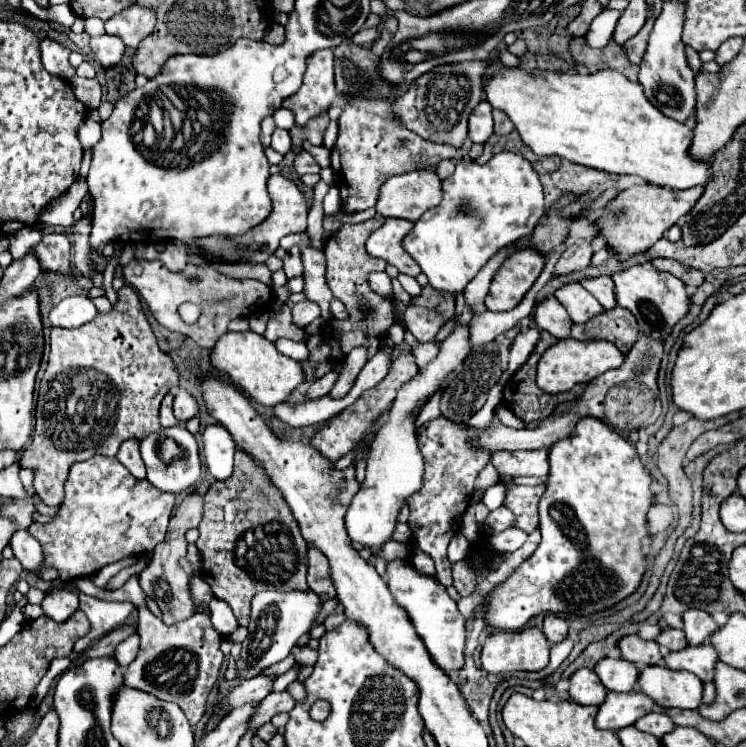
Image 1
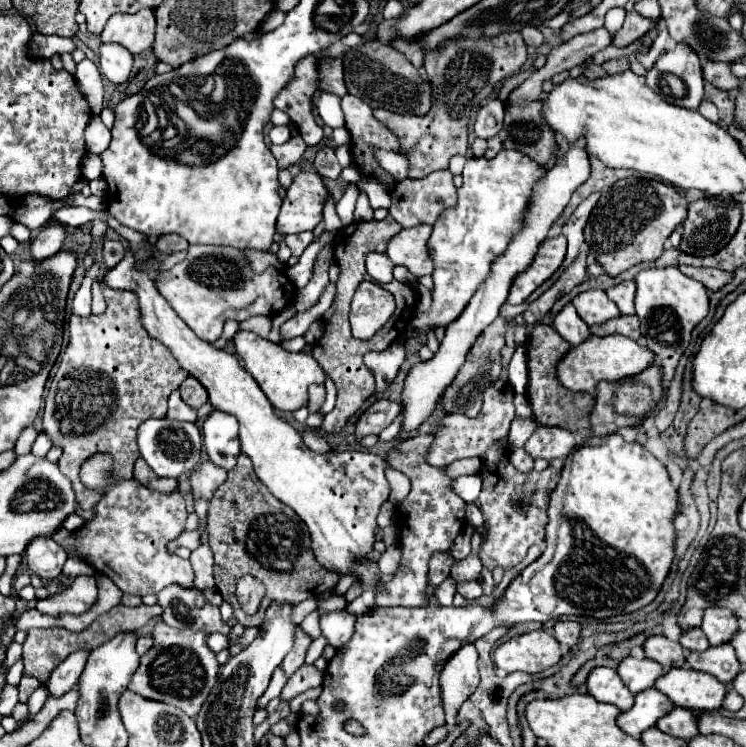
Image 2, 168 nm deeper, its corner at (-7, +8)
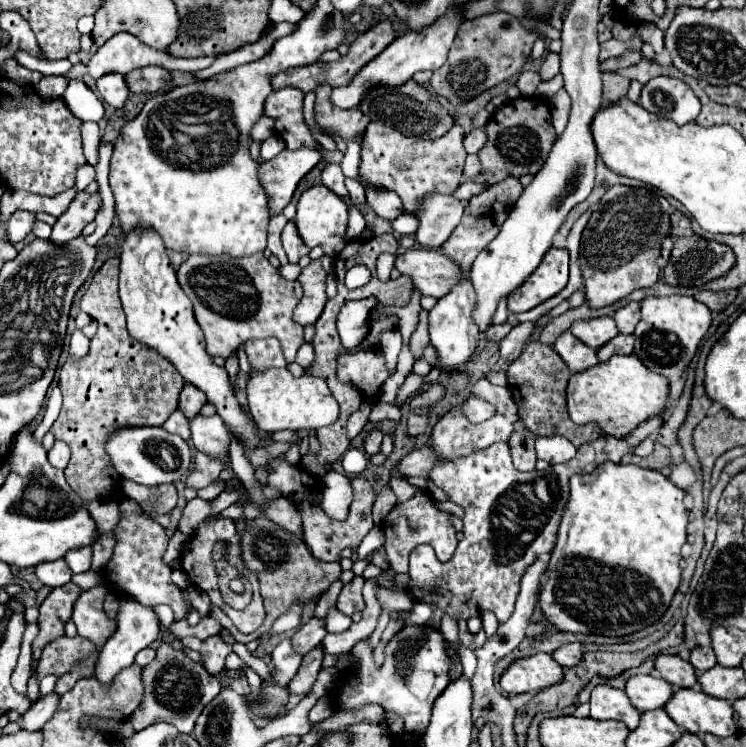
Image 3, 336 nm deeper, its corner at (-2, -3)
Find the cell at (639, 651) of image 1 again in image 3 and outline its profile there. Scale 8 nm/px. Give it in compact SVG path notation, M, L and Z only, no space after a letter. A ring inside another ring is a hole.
M658 655L656 657L656 671L674 687L694 687L696 685L696 671L694 667L680 659L678 655Z

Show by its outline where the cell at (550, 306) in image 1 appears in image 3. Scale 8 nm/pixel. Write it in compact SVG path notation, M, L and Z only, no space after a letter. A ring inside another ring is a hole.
M566 331L564 335L560 335L554 343L554 351L564 359L564 363L568 365L568 369L572 373L576 371L586 371L588 367L594 367L598 357L596 351L590 349L588 345L580 343L574 335L570 335L570 331Z

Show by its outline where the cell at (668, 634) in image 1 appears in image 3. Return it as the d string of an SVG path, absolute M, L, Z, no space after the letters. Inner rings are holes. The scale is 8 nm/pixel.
M696 647L692 649L690 653L690 663L694 665L694 669L700 673L700 671L708 671L712 669L718 659L716 659L716 653L710 649L710 647Z

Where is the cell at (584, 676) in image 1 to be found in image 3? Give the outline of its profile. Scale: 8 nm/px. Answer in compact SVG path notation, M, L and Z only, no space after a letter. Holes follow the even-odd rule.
M610 685L594 687L590 697L590 715L594 719L622 721L628 729L636 729L640 723L640 711L634 709L628 695Z

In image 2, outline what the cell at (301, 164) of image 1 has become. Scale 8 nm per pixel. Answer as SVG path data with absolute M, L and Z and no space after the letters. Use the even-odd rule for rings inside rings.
M325 146L325 148L321 148L321 150L317 152L313 166L315 166L317 174L323 176L323 178L331 178L331 180L339 178L341 166L339 166L339 162L337 162L337 158L335 158L333 148L329 148L329 146Z

